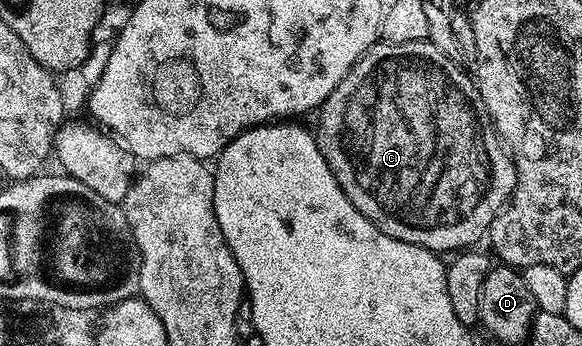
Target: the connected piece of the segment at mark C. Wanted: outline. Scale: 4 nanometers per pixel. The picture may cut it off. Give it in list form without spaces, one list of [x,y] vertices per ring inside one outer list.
[[[380,40],[375,46],[371,46],[365,54],[350,68],[348,75],[340,81],[338,88],[330,92],[330,96],[319,107],[320,123],[314,126],[316,143],[326,160],[330,164],[330,172],[338,180],[342,192],[386,236],[402,240],[406,244],[418,244],[427,250],[445,252],[460,252],[465,248],[472,248],[477,245],[479,238],[483,239],[492,227],[492,221],[497,218],[500,211],[508,205],[512,194],[516,190],[516,164],[512,155],[508,153],[505,145],[496,133],[496,126],[488,115],[486,104],[478,92],[473,75],[456,67],[457,63],[446,57],[441,50],[434,48],[430,41],[411,42],[410,44],[390,44]]]

